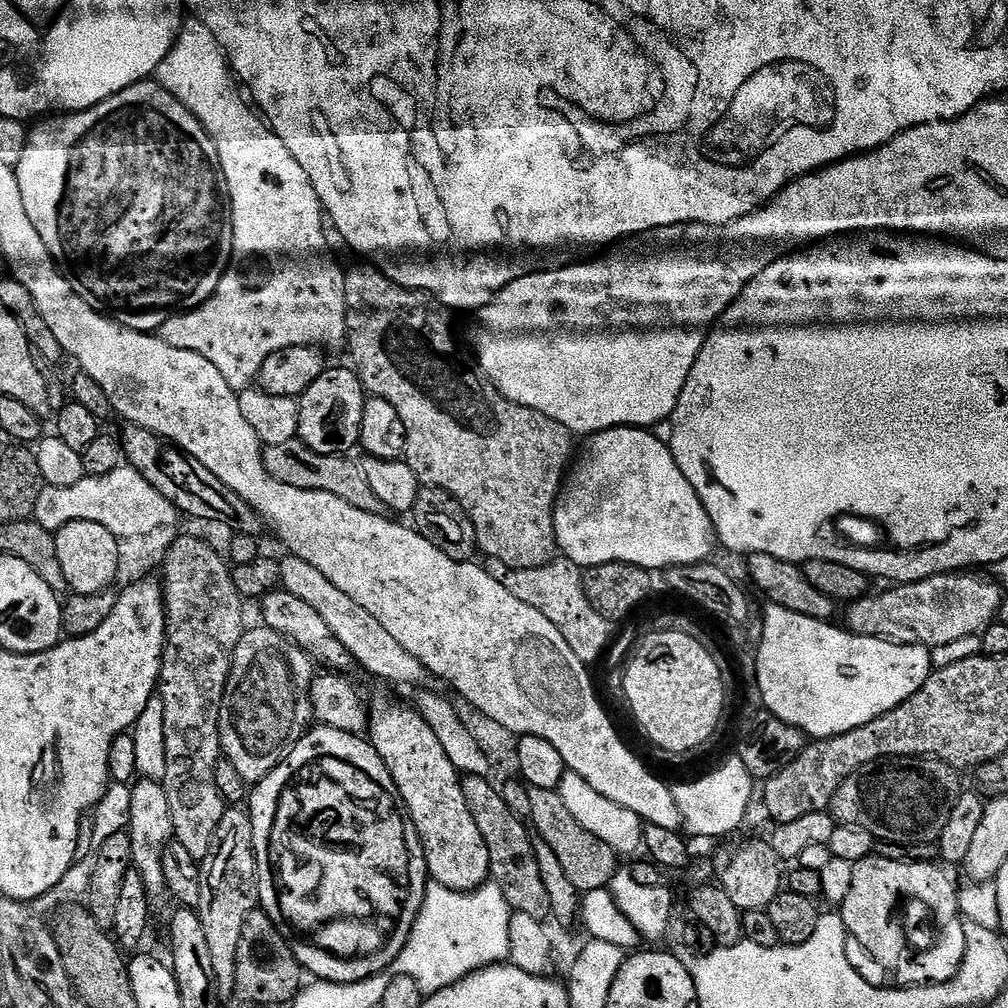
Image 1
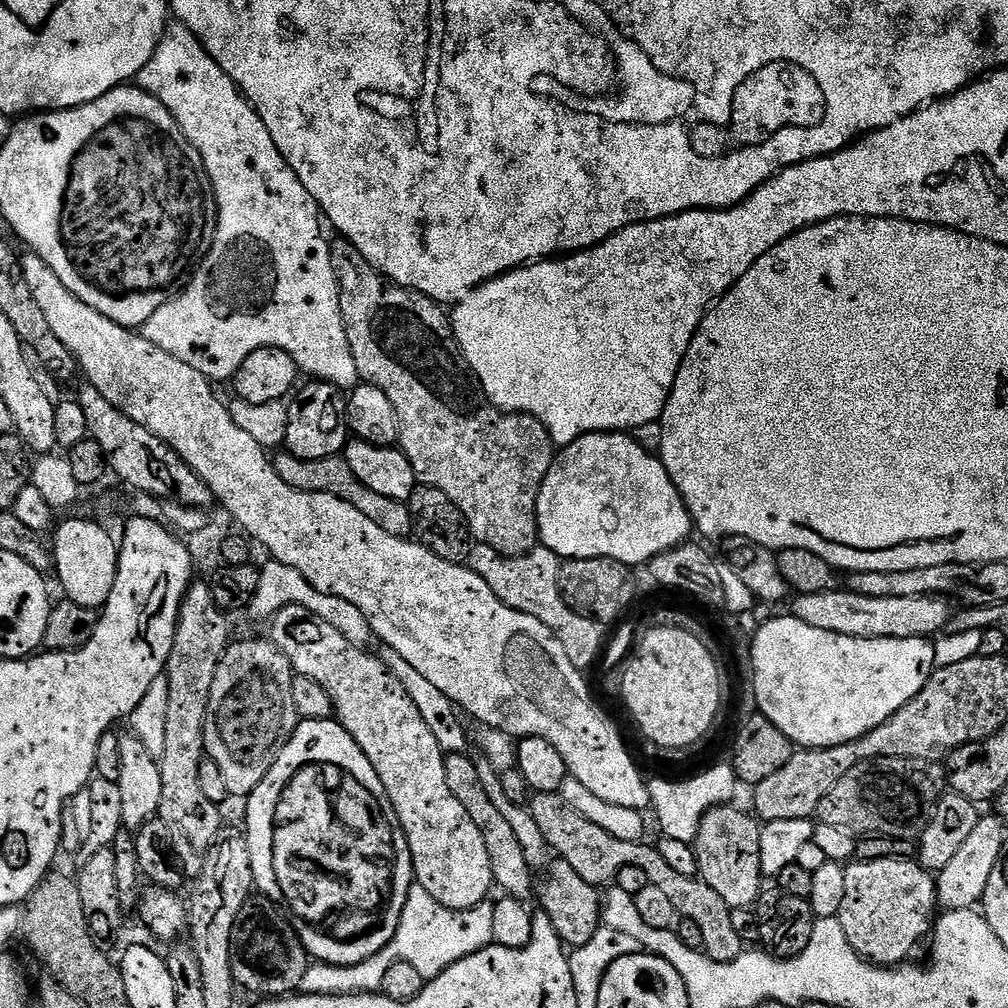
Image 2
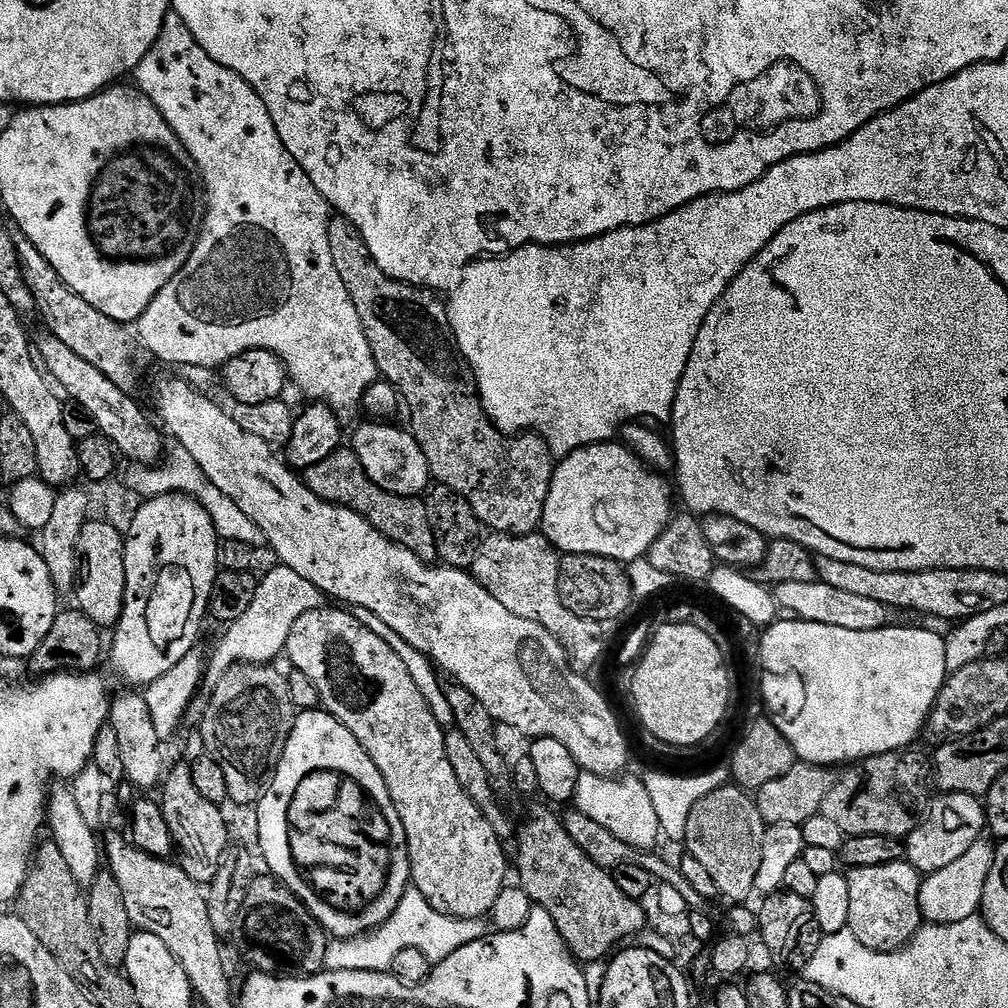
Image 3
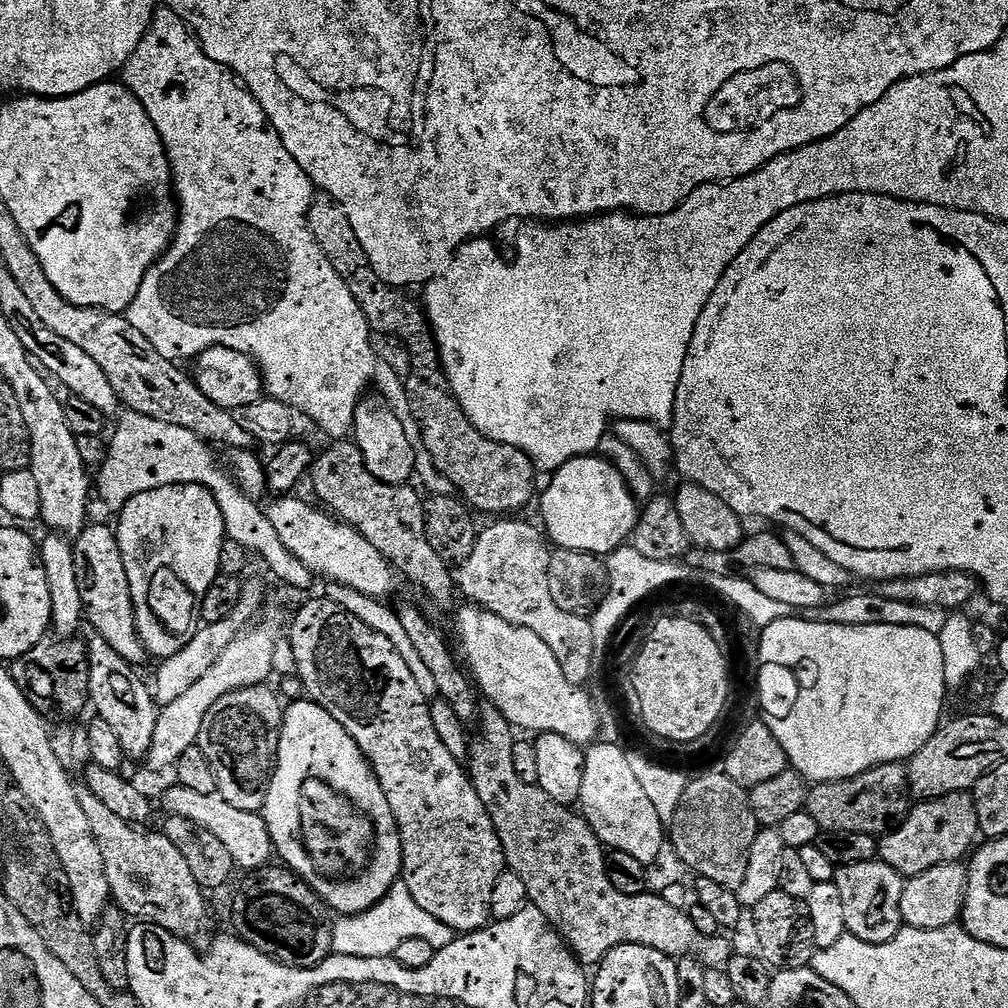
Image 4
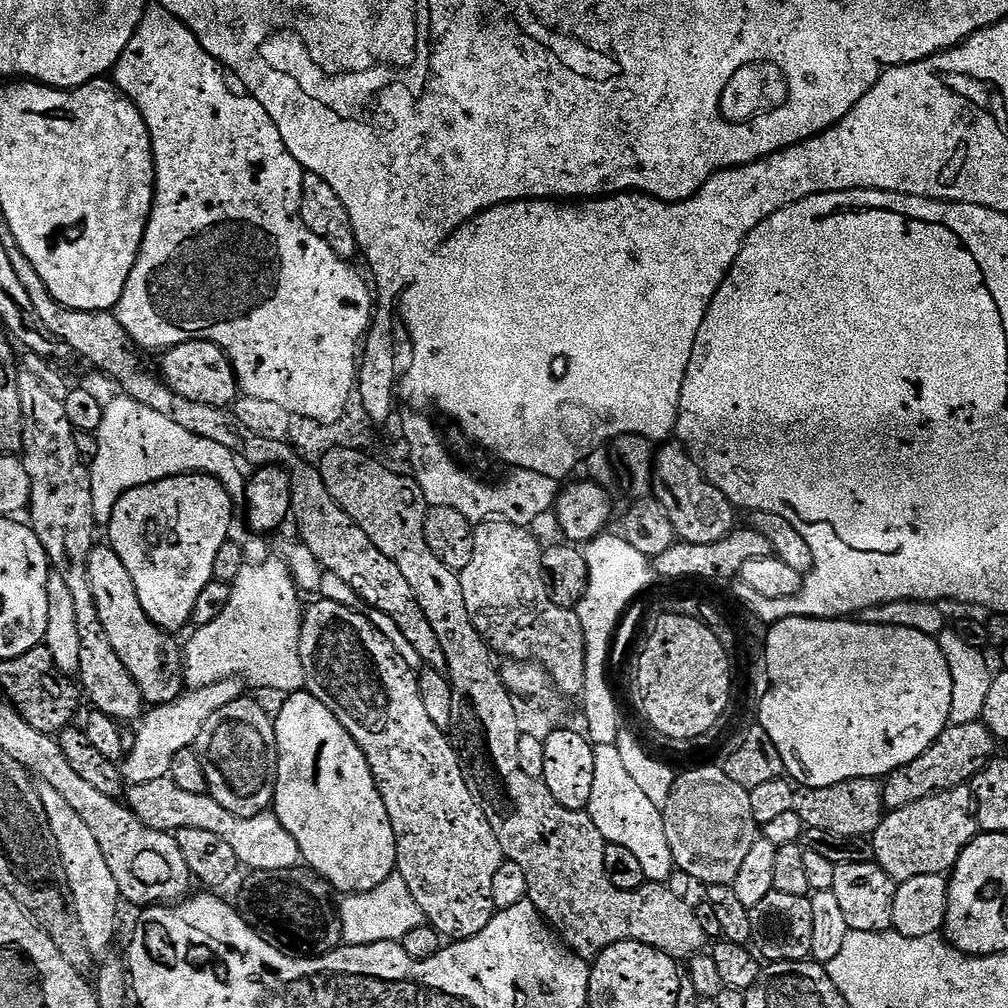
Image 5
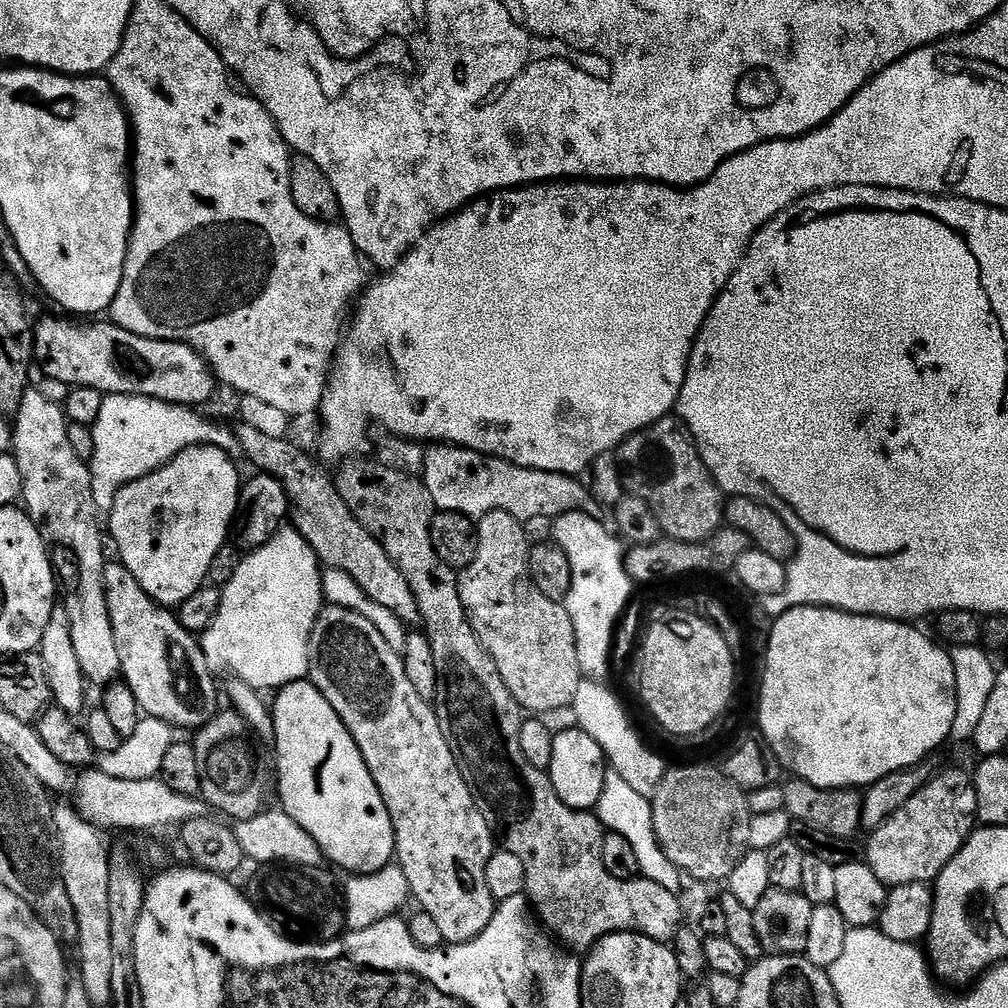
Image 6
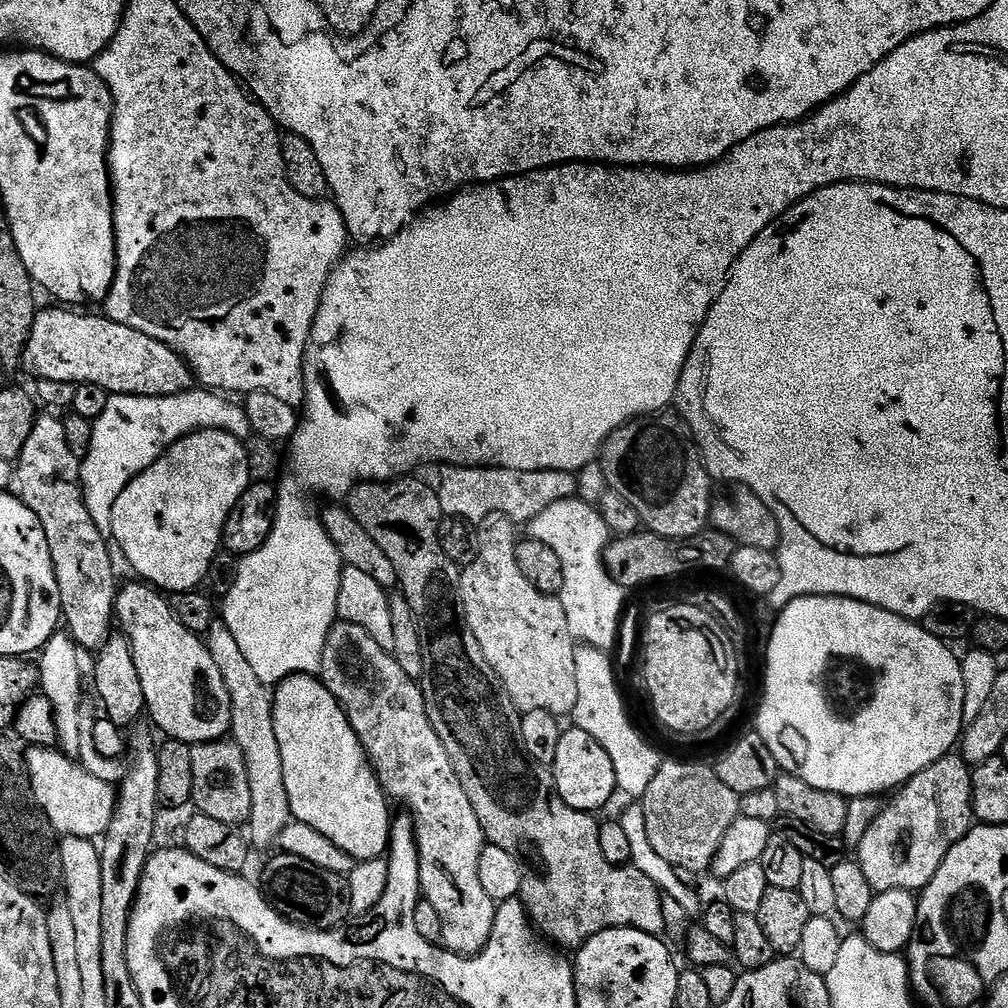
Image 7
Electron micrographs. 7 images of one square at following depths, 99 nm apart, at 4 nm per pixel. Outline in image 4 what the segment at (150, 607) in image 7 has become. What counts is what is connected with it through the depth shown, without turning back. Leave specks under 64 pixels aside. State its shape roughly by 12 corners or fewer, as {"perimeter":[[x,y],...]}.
{"perimeter":[[89,523],[74,570],[91,631],[133,666],[140,640],[116,533]]}

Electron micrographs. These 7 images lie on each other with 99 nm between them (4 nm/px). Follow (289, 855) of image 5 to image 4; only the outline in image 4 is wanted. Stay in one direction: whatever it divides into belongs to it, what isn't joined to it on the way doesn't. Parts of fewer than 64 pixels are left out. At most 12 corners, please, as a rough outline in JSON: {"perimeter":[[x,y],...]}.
{"perimeter":[[179,786],[165,794],[168,816],[208,828],[237,869],[273,859],[260,812],[218,794]]}

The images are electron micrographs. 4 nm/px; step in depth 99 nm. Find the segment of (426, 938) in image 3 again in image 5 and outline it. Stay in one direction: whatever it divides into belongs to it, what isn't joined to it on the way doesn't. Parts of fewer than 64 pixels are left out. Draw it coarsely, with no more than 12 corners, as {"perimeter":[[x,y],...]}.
{"perimeter":[[398,874],[339,901],[342,940],[403,941],[426,923]]}

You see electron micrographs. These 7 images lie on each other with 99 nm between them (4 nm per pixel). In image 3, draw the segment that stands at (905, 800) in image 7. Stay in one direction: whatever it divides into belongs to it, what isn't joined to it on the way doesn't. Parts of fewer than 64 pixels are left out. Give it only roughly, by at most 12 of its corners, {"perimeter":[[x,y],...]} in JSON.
{"perimeter":[[940,794],[906,838],[921,874],[962,858],[986,832],[984,806]]}

